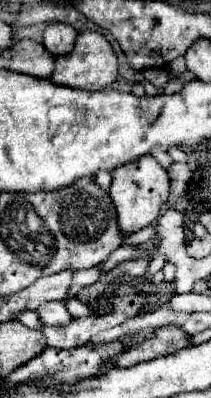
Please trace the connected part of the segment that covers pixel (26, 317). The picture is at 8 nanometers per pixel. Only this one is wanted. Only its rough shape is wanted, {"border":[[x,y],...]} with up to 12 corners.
{"border":[[31,310],[19,314],[19,322],[35,330],[43,328],[37,312]]}

